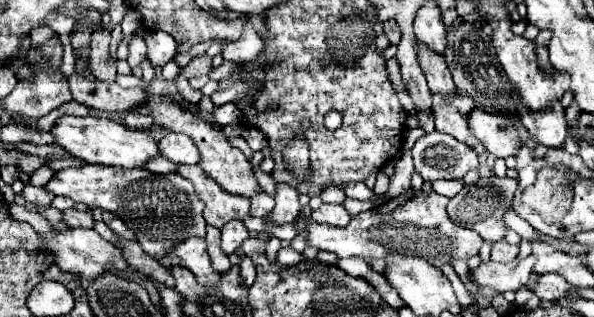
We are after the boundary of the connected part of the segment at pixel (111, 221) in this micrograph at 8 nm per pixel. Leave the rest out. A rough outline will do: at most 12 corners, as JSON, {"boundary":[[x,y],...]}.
{"boundary":[[104,212],[106,226],[122,238],[134,240],[134,230],[126,228],[118,216]]}

